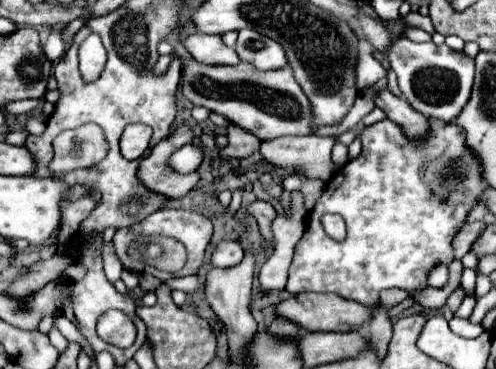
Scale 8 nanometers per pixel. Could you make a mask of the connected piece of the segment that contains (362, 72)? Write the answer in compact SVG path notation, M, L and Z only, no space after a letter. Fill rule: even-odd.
M360 50L356 58L356 88L364 90L378 82L378 78L386 76L386 70L382 64L372 56L368 50Z

